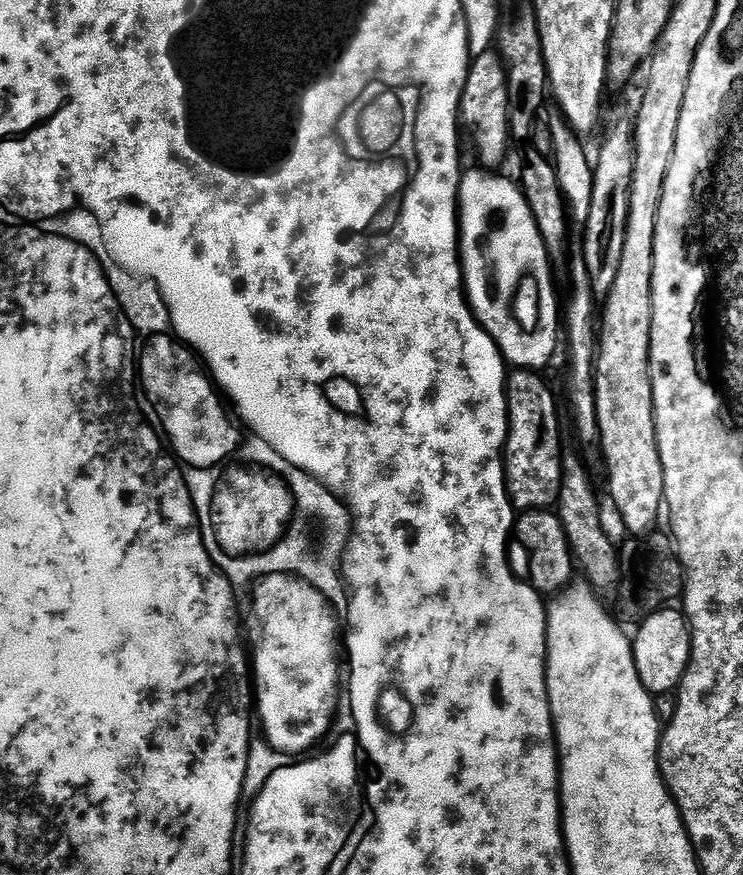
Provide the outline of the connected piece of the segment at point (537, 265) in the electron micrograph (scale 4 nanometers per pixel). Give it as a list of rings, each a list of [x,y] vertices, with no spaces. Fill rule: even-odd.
[[[475,170],[476,172],[465,171],[460,178],[460,198],[458,201],[458,235],[460,238],[460,263],[464,269],[464,290],[469,304],[472,306],[472,312],[476,315],[476,320],[487,332],[490,338],[500,347],[500,353],[504,355],[505,361],[516,370],[544,370],[552,360],[552,355],[556,352],[556,340],[562,336],[562,308],[558,303],[558,288],[552,285],[552,275],[554,269],[552,259],[548,257],[546,242],[542,242],[542,234],[538,230],[538,222],[534,222],[534,214],[524,197],[524,191],[521,190],[519,183],[515,179],[508,179],[501,174],[491,174],[486,170]],[[524,280],[524,308],[516,304],[516,291],[520,288],[520,283]]]

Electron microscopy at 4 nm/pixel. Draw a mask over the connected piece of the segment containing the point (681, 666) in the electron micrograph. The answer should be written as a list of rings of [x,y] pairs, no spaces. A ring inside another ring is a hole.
[[[665,606],[652,612],[645,620],[639,621],[640,628],[634,632],[632,653],[642,678],[642,686],[652,693],[653,697],[667,692],[675,693],[680,687],[684,671],[688,669],[688,659],[692,656],[692,634],[688,627],[688,617],[676,606]]]

